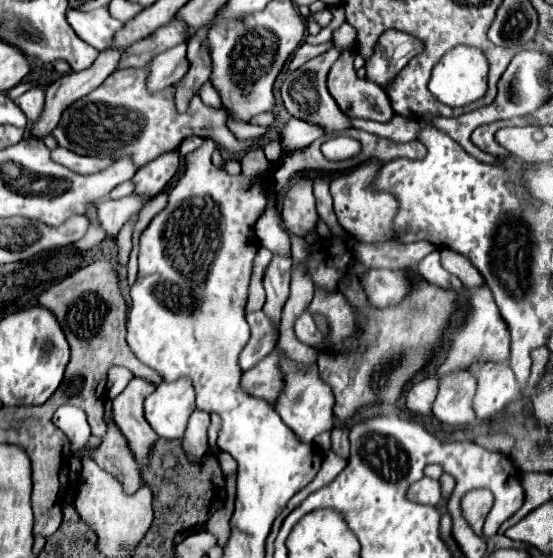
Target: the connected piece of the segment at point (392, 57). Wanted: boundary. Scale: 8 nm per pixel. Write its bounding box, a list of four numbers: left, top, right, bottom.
[366,30,422,88]

